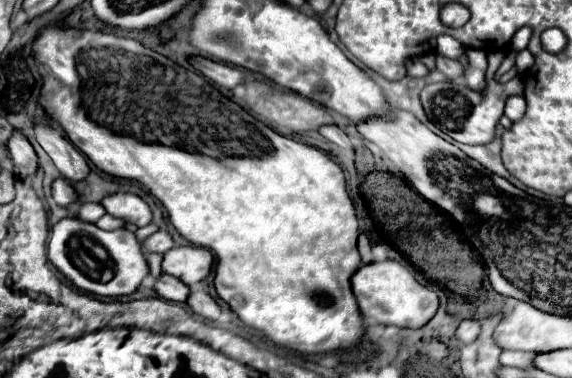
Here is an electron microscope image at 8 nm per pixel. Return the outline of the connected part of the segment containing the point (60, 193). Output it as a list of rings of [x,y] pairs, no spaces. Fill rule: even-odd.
[[[57,178],[53,184],[51,184],[51,196],[55,198],[55,202],[59,206],[69,206],[69,204],[73,204],[77,200],[77,194],[75,194],[73,186],[67,180]],[[53,184],[55,184],[55,190],[53,190]]]

